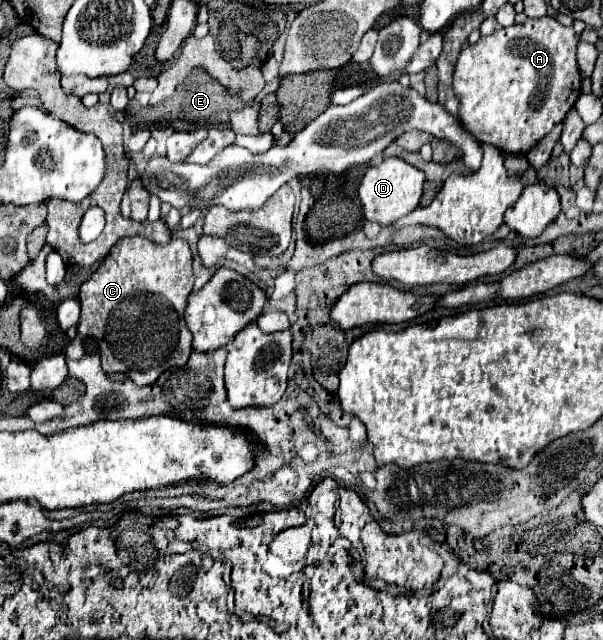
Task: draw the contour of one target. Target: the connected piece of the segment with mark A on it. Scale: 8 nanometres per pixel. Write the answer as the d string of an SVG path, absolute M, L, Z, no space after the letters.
M541 16L529 18L525 24L501 28L499 32L481 38L475 46L463 48L455 66L453 86L461 102L459 120L465 130L479 142L493 144L497 150L525 154L565 118L581 94L581 74L575 56L577 44L579 36L573 28L561 26L553 16Z

